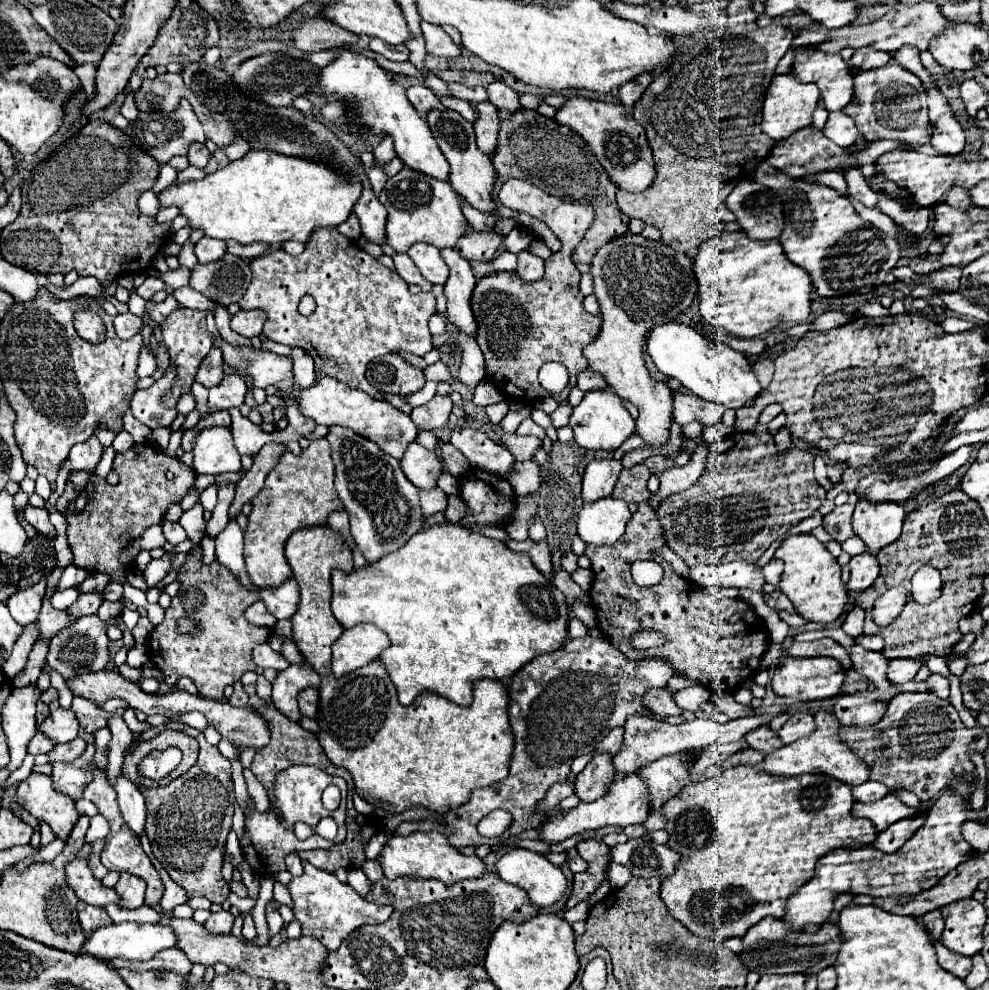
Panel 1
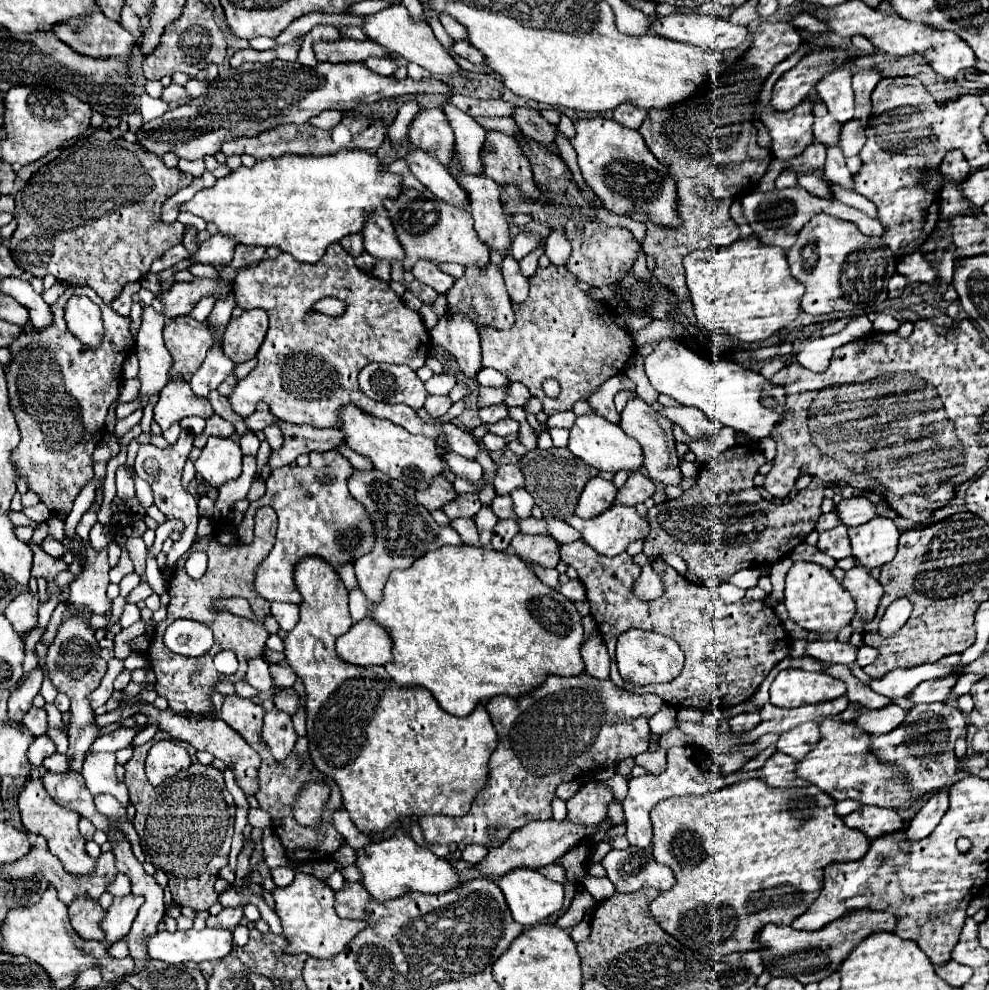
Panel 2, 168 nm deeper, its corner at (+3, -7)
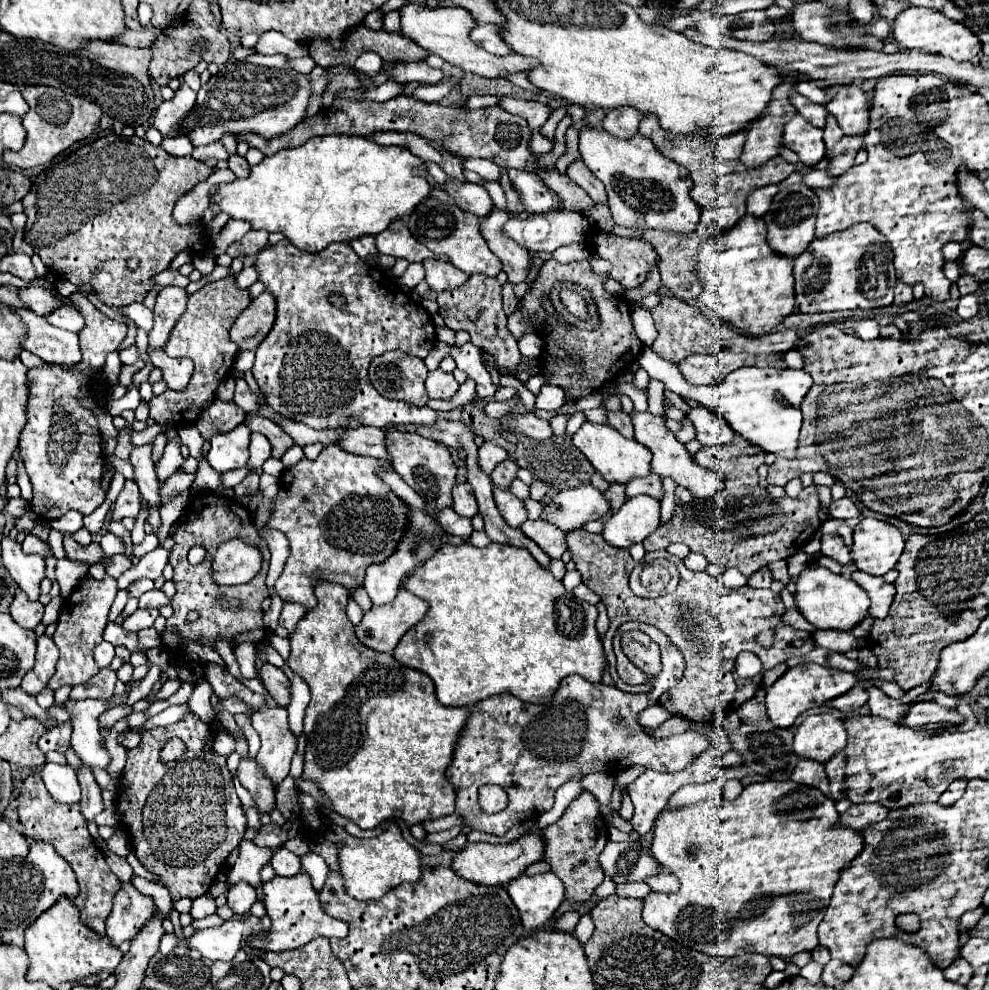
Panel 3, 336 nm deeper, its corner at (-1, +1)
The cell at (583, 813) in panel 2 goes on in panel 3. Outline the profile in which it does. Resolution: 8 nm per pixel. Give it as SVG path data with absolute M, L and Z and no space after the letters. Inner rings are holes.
M582 791L556 823L542 829L542 835L546 839L544 861L550 863L552 871L564 883L566 897L572 901L588 901L604 879L598 855L608 843L608 825L600 813L598 799L590 791Z

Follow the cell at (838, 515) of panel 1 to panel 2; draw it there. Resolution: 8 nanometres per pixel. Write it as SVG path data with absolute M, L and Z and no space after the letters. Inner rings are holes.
M838 525L836 529L820 533L818 545L822 553L830 555L832 559L844 559L850 555L850 539L848 539L848 529L844 525Z

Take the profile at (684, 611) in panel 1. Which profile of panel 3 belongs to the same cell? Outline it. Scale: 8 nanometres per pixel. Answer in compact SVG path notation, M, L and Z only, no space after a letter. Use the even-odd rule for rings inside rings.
M574 529L566 535L568 551L572 553L572 561L582 575L586 587L590 587L596 595L600 595L602 603L608 609L610 629L602 637L608 671L616 673L616 657L612 651L612 637L616 629L626 621L642 621L648 625L658 627L668 639L678 645L684 653L686 671L684 677L660 697L660 705L666 707L672 715L686 717L694 723L716 723L722 717L714 717L714 713L732 713L744 701L752 699L760 689L762 673L742 679L736 675L734 661L740 651L752 651L760 657L764 669L772 669L778 663L790 657L802 657L810 649L814 649L812 633L798 631L782 621L784 603L778 593L770 589L754 589L754 587L738 587L728 589L722 585L720 579L710 577L708 573L690 571L682 559L674 557L665 549L647 552L641 563L652 563L658 558L670 559L676 563L680 571L680 583L674 593L658 597L658 599L642 599L636 597L628 587L630 571L638 565L628 553L628 549L618 549L608 545L600 535L588 533L584 529ZM764 629L774 629L774 643L772 647L762 647L758 643L758 633Z

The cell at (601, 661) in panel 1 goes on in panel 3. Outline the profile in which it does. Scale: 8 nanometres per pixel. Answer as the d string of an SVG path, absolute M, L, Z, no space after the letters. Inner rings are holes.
M568 675L560 681L558 691L550 697L546 705L526 705L526 707L516 707L516 697L510 693L500 693L492 695L480 703L474 705L474 713L470 715L470 721L458 739L456 751L454 751L454 761L450 763L446 775L450 777L450 783L454 785L458 799L456 799L456 811L446 817L438 817L432 821L424 821L422 827L426 833L436 833L444 831L450 827L470 827L478 829L496 837L502 837L506 831L510 831L514 825L522 825L526 821L532 821L540 817L544 811L548 811L554 803L554 791L568 783L568 781L578 781L588 773L612 773L616 775L622 769L628 769L632 765L644 765L648 769L658 769L658 771L680 771L684 769L694 757L698 757L704 749L710 747L710 741L694 731L686 731L686 737L666 737L666 739L656 739L650 733L642 729L638 723L638 713L642 709L656 705L658 695L654 691L650 693L640 693L640 695L630 695L620 691L614 685L604 685L604 683L590 683L582 679L580 675ZM486 783L496 783L500 785L506 795L508 795L508 807L500 813L486 813L482 811L478 803L478 789Z

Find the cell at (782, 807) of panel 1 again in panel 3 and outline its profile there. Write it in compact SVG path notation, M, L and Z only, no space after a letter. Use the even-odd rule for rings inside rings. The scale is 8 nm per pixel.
M764 779L746 785L734 801L718 797L698 801L682 809L666 809L656 817L650 851L670 873L678 877L680 891L672 895L644 897L642 919L674 941L718 957L736 957L742 953L792 957L800 951L812 951L818 945L816 925L796 925L794 921L784 921L784 917L790 917L792 911L786 909L786 901L782 899L774 899L770 905L754 905L754 899L810 891L818 899L828 901L840 871L862 851L862 847L862 835L856 829L840 825L840 813L830 797L816 787L798 785L794 781ZM748 901L752 903L750 909L746 907Z

